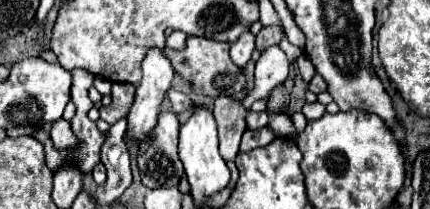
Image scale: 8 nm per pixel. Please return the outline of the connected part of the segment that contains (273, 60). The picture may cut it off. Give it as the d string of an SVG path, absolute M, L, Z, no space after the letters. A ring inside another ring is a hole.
M272 46L266 52L262 52L262 56L256 62L254 88L242 100L242 104L246 104L246 110L250 110L254 100L268 98L276 86L284 84L284 80L288 78L288 70L290 70L290 62L286 54L280 50L280 46Z

